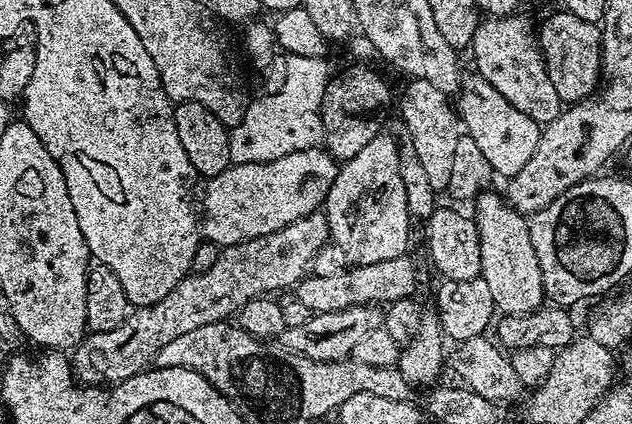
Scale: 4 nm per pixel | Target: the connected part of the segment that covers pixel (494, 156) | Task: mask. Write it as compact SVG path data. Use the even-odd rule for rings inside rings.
M465 73L461 77L456 93L456 109L465 133L482 150L495 175L502 175L503 179L509 180L517 176L534 156L540 141L541 125L517 107L511 106L480 73Z

